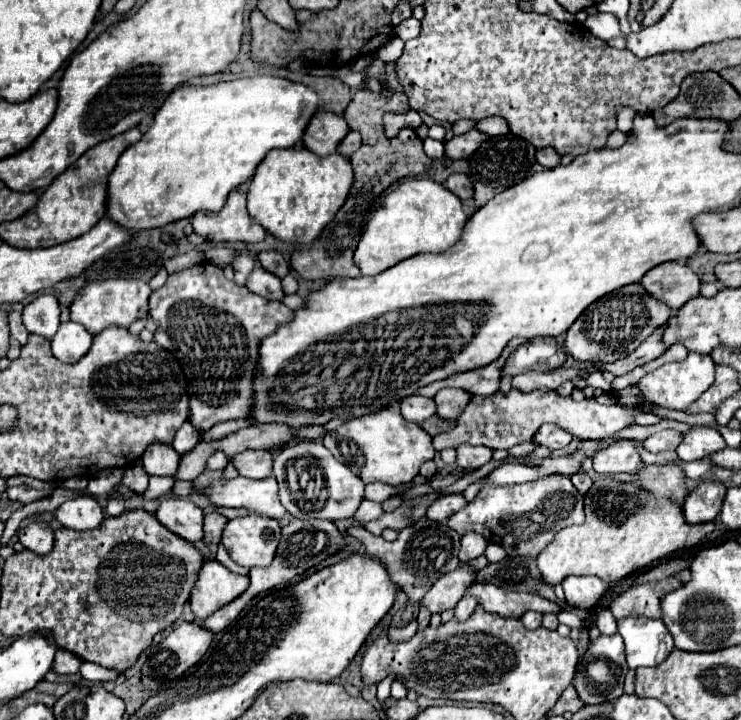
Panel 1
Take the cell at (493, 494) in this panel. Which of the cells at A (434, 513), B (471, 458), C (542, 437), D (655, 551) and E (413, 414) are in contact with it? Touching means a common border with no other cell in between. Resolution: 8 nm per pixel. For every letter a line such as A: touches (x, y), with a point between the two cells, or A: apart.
A: touches (456, 512)
B: apart
C: apart
D: touches (566, 526)
E: apart

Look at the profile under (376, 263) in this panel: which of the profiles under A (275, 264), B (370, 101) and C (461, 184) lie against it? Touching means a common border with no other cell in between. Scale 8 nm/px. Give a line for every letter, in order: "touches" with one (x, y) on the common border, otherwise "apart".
A: apart
B: touches (360, 237)
C: touches (452, 192)

